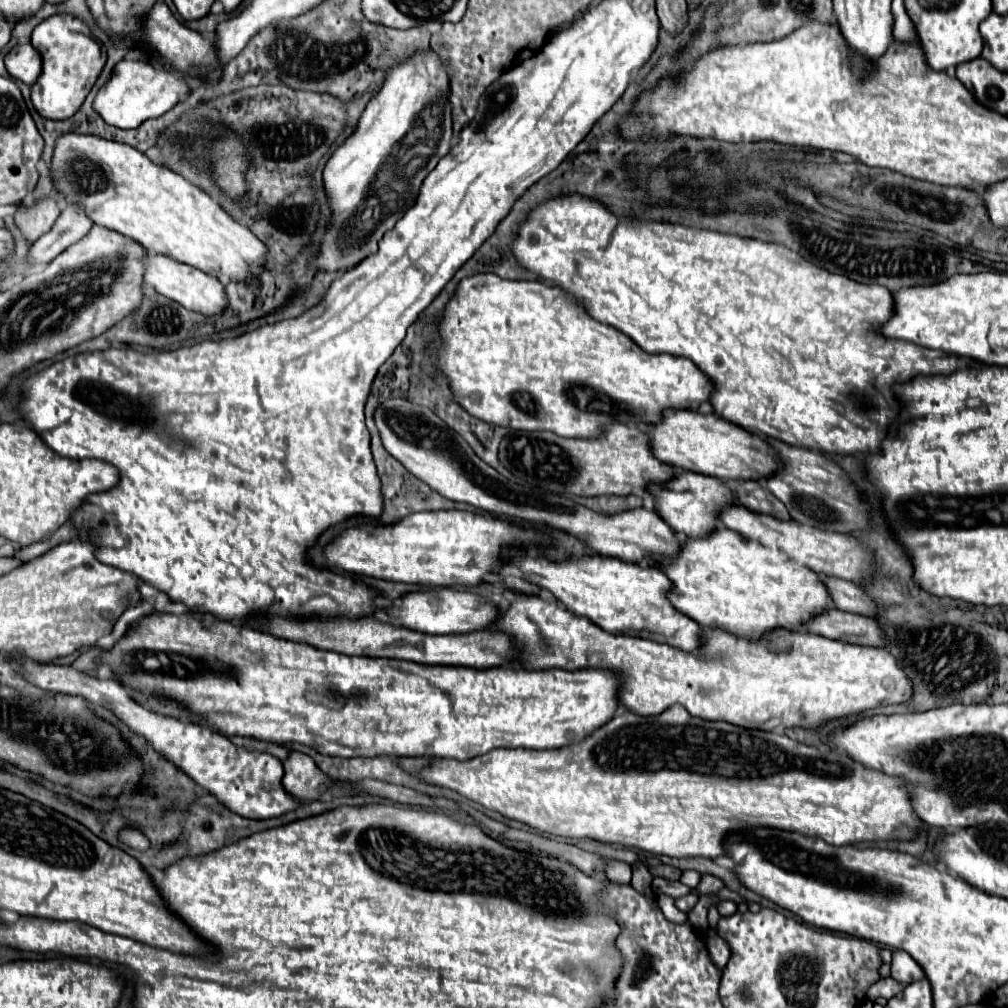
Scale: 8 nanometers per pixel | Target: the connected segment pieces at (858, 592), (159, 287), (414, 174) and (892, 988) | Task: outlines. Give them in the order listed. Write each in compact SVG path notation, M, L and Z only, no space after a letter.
M822 577L836 609L848 611L848 613L856 613L856 615L866 615L866 617L876 617L878 615L878 605L876 601L864 593L864 589L856 587L850 581L842 581L836 577Z
M146 253L144 267L146 267L144 283L152 285L160 295L164 295L168 299L174 299L176 303L180 303L188 311L196 311L204 317L212 317L212 315L220 315L228 307L228 297L224 293L224 285L216 277L206 275L200 269L188 267L184 263L178 263L170 257L158 255L158 253Z
M418 53L406 63L394 67L380 89L380 93L364 109L356 131L342 147L334 151L324 169L324 189L332 207L332 225L324 237L320 253L310 261L312 267L324 271L352 269L362 259L378 249L378 241L398 219L416 203L418 191L426 175L450 151L452 135L452 105L448 101L448 75L444 63L434 53Z
M892 977L880 979L878 983L874 983L874 985L868 989L868 999L870 999L870 1001L874 1001L874 999L878 999L878 997L892 999L894 995L902 993L902 989L904 989L904 985L898 983L896 979L892 979Z

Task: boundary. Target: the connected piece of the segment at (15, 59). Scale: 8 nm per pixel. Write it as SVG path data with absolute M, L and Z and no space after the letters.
M30 43L14 45L8 51L8 55L4 57L4 63L6 63L6 69L8 69L10 77L18 79L26 85L32 85L38 79L40 69L42 69L42 59Z

